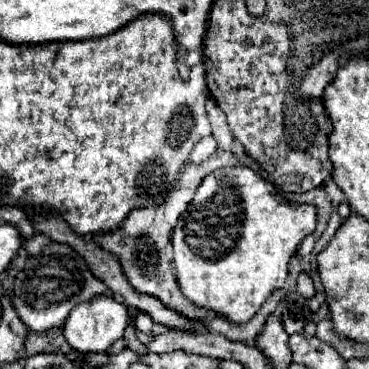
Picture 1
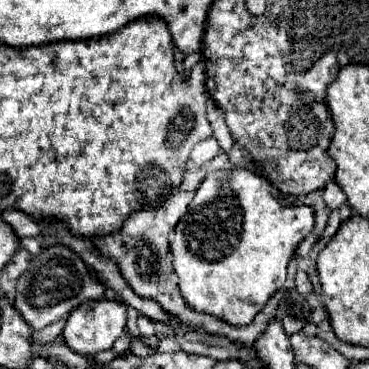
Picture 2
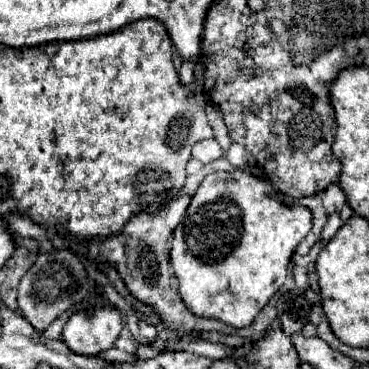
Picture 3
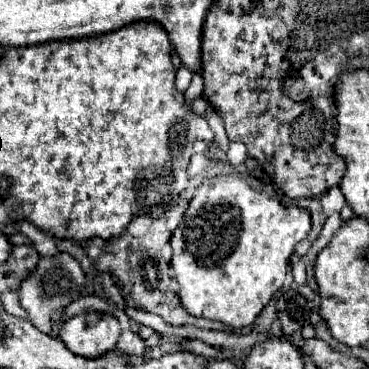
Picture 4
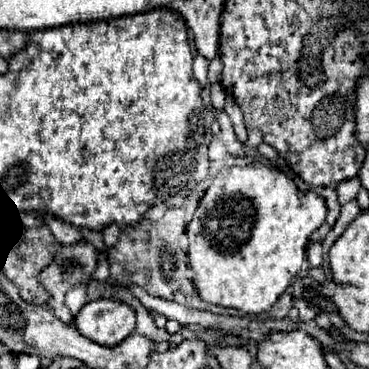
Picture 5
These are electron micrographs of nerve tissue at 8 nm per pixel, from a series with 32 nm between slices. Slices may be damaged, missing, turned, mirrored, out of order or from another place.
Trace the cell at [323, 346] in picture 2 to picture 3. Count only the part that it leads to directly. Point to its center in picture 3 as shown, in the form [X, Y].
[332, 365]

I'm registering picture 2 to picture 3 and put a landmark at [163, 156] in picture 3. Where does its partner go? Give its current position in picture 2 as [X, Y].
[163, 156]

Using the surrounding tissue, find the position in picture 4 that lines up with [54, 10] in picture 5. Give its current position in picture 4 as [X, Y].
[35, 25]

